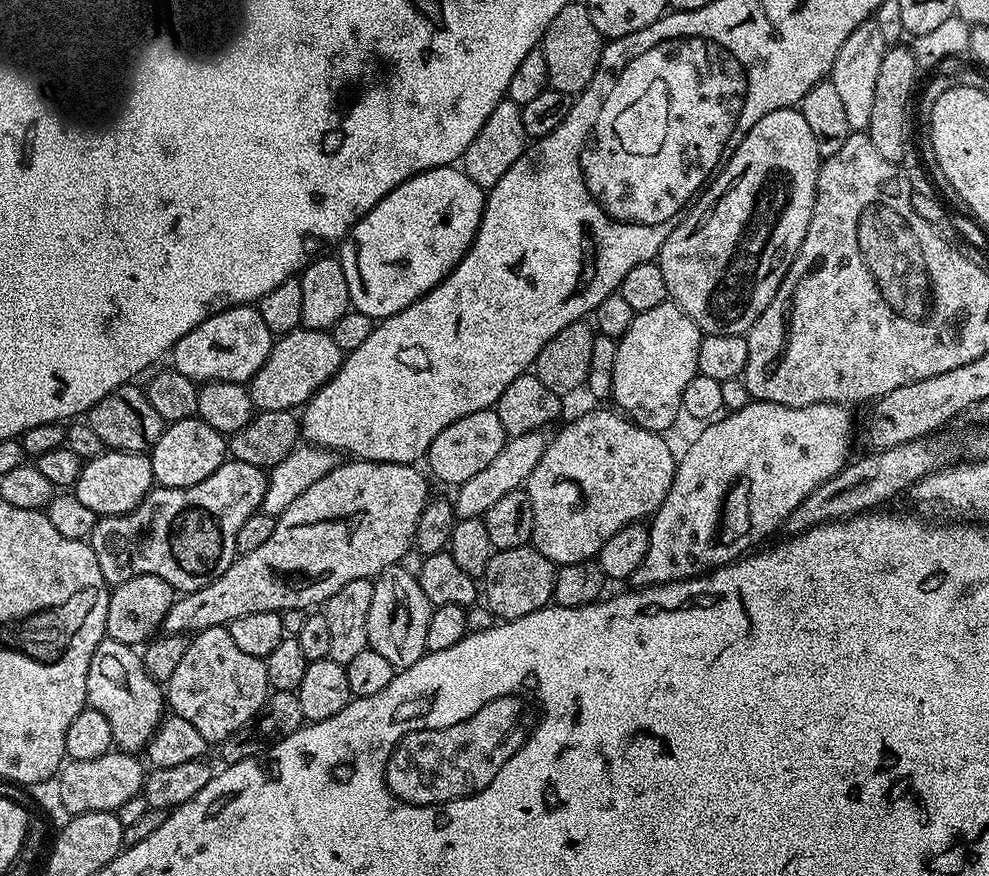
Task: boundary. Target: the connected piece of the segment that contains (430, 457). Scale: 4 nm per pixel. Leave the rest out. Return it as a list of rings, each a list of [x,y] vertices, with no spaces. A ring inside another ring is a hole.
[[[492,408],[466,414],[466,418],[458,418],[458,422],[446,426],[446,430],[442,430],[438,438],[434,438],[426,457],[426,465],[428,464],[429,468],[427,471],[429,473],[432,471],[444,484],[452,484],[451,486],[464,484],[470,478],[474,478],[474,474],[486,470],[490,462],[494,462],[498,450],[502,450],[505,439],[506,433],[502,422]]]

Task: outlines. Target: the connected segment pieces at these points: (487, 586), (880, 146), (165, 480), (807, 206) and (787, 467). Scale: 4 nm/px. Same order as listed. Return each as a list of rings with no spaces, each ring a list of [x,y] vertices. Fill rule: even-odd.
[[[535,546],[502,548],[493,551],[490,566],[482,577],[482,600],[501,621],[517,620],[549,607],[556,581],[557,565],[542,555]]]
[[[892,46],[885,51],[882,58],[882,66],[878,66],[878,86],[874,86],[874,107],[870,114],[870,122],[866,131],[870,142],[874,142],[874,147],[878,149],[878,154],[882,154],[882,158],[886,158],[886,162],[903,165],[905,163],[904,155],[908,152],[908,103],[911,102],[912,91],[916,88],[918,69],[911,47],[896,47],[900,46]]]
[[[199,418],[179,420],[165,427],[158,442],[150,453],[152,461],[152,478],[157,485],[164,488],[189,488],[214,474],[218,466],[226,459],[226,438],[218,430],[206,426]]]
[[[796,108],[774,110],[774,114],[766,114],[766,118],[758,118],[758,122],[754,122],[754,126],[750,126],[746,138],[742,138],[742,142],[734,150],[732,157],[724,163],[722,171],[684,213],[683,222],[672,231],[670,238],[666,238],[666,242],[660,248],[658,263],[662,270],[662,278],[666,278],[668,300],[681,308],[699,326],[701,333],[709,336],[714,334],[743,336],[751,328],[753,322],[760,317],[762,310],[766,310],[766,306],[770,306],[782,278],[790,270],[790,266],[802,246],[802,238],[806,238],[806,230],[810,226],[810,218],[814,214],[816,183],[821,163],[822,159],[818,154],[813,132],[810,131],[803,114]]]
[[[752,400],[742,410],[728,412],[705,423],[692,445],[679,457],[674,482],[662,498],[662,506],[647,525],[646,558],[630,578],[636,586],[669,584],[707,574],[740,559],[759,540],[783,529],[790,514],[822,482],[834,478],[849,463],[852,452],[852,416],[843,404],[811,404],[795,408],[765,400]]]

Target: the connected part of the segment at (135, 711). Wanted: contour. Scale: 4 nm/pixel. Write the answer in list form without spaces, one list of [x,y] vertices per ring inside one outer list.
[[[103,640],[98,650],[94,650],[94,658],[90,658],[86,690],[90,707],[109,720],[112,742],[117,749],[133,754],[147,749],[152,733],[166,715],[166,696],[146,670],[143,655],[133,645]]]

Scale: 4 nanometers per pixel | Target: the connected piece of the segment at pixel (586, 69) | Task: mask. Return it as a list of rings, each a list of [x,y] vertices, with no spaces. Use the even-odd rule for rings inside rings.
[[[569,2],[562,6],[562,10],[554,14],[554,22],[550,22],[542,41],[549,85],[570,98],[579,96],[598,70],[605,43],[605,37],[600,35],[594,22],[590,22],[590,14],[583,3]]]

